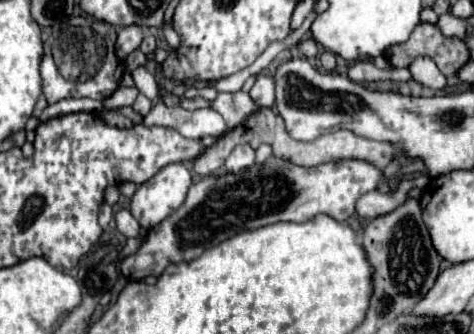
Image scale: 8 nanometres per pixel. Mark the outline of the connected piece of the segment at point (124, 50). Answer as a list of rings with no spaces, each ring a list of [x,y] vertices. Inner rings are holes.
[[[137,24],[125,26],[125,28],[119,32],[119,38],[117,38],[117,56],[119,56],[119,58],[127,58],[133,50],[139,48],[141,40],[143,40],[143,30],[141,30],[141,26],[137,26]]]

